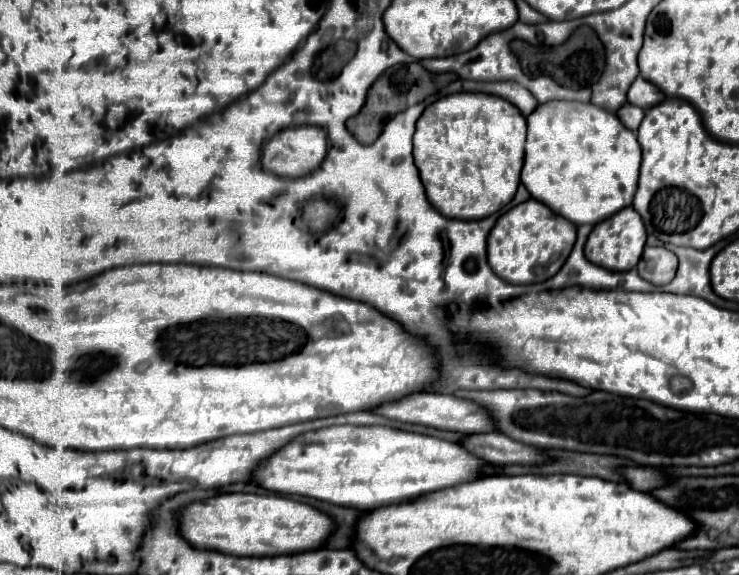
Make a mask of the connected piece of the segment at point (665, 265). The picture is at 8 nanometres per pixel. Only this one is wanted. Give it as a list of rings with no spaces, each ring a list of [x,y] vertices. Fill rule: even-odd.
[[[645,248],[641,262],[637,264],[637,272],[643,280],[655,284],[655,286],[665,286],[675,278],[675,270],[677,270],[677,256],[663,248]]]

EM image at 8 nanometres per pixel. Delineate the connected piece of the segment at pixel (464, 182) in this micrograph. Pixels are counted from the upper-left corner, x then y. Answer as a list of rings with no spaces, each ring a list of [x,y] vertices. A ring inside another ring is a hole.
[[[459,92],[425,108],[413,136],[413,158],[429,202],[447,218],[479,220],[511,202],[523,168],[525,116],[503,98]]]

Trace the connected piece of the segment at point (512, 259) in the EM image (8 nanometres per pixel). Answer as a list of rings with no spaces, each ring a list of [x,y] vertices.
[[[531,198],[507,214],[503,214],[487,240],[487,256],[493,272],[509,284],[535,284],[545,282],[559,272],[565,264],[573,244],[577,226],[561,218],[543,202]]]

